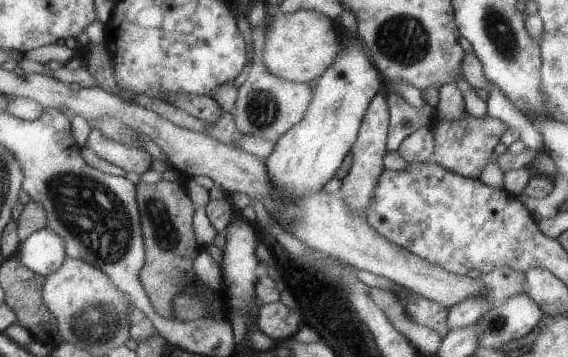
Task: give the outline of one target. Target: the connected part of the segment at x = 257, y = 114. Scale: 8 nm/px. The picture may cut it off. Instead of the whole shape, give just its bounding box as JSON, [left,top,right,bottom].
[231,22,311,143]

